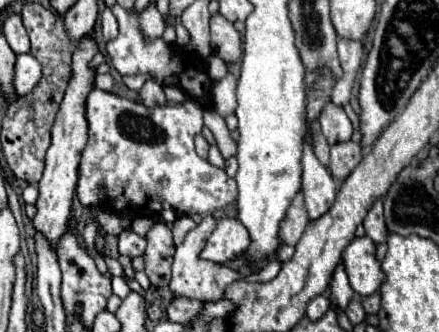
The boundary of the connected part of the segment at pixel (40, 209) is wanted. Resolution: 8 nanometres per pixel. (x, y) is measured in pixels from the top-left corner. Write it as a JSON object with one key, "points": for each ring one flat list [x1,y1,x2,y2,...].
{"points":[[85,37,77,43,77,49,73,51,73,75,69,81,69,87,65,91,65,99,61,103,61,109,57,113,53,131,51,131,51,147,45,157,45,171,39,181,39,197,37,197,37,213,33,217,33,227,45,235,45,239,55,249,61,235,67,231,67,223,71,217,71,201,77,185,77,167,81,151,87,143,87,119,85,119,85,99,87,93,95,87,93,79,95,73,89,69,91,57,97,53,97,45,93,37]]}

